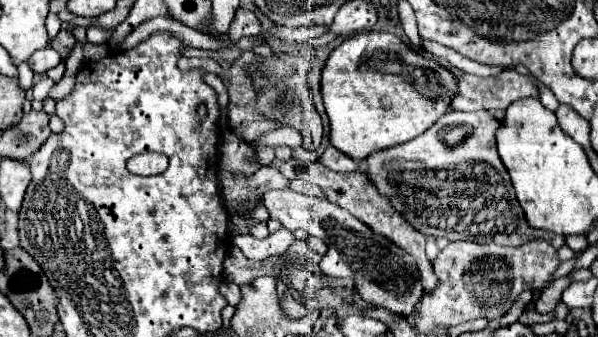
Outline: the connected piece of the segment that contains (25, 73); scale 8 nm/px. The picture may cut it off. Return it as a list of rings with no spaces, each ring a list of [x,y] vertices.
[[[23,62],[17,66],[19,73],[19,84],[26,93],[33,86],[34,73],[27,62]]]

